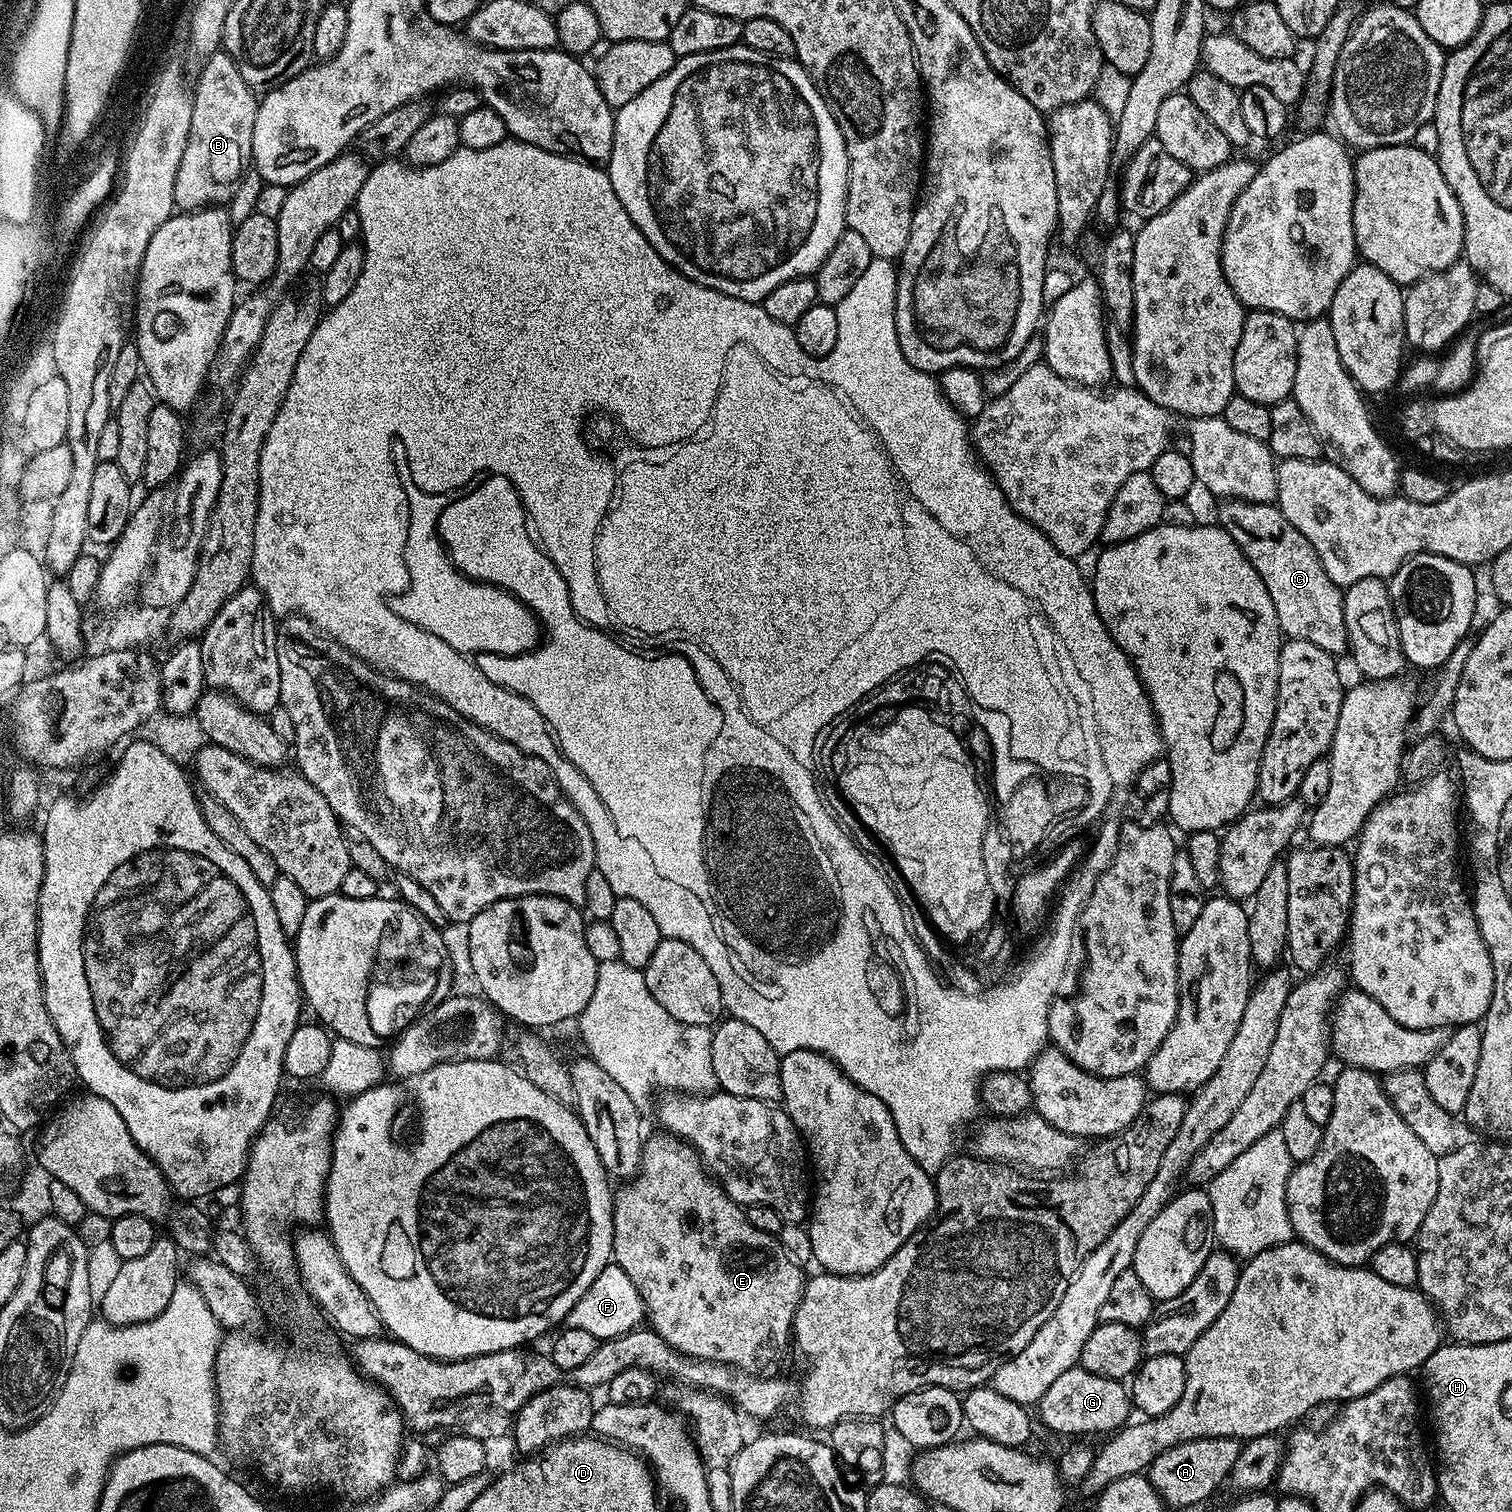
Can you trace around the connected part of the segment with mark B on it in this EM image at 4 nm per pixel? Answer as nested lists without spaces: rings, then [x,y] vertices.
[[[223,50],[215,52],[208,60],[199,65],[200,77],[194,80],[192,94],[192,117],[190,118],[190,134],[182,154],[182,162],[178,166],[178,178],[174,178],[174,202],[180,210],[199,210],[209,206],[224,206],[232,199],[236,185],[241,176],[252,164],[252,135],[254,134],[254,118],[258,103],[257,93],[242,78],[242,70]]]

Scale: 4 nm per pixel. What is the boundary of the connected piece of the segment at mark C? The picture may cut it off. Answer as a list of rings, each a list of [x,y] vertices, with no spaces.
[[[1224,500],[1221,503],[1219,527],[1225,528],[1234,538],[1234,542],[1246,554],[1250,566],[1258,570],[1258,578],[1266,582],[1266,590],[1270,598],[1274,598],[1274,610],[1278,610],[1280,631],[1285,637],[1294,640],[1309,640],[1314,646],[1322,646],[1322,650],[1333,654],[1348,652],[1348,635],[1346,634],[1346,618],[1344,617],[1344,593],[1326,574],[1314,546],[1281,514],[1275,503],[1250,504],[1240,500]]]

